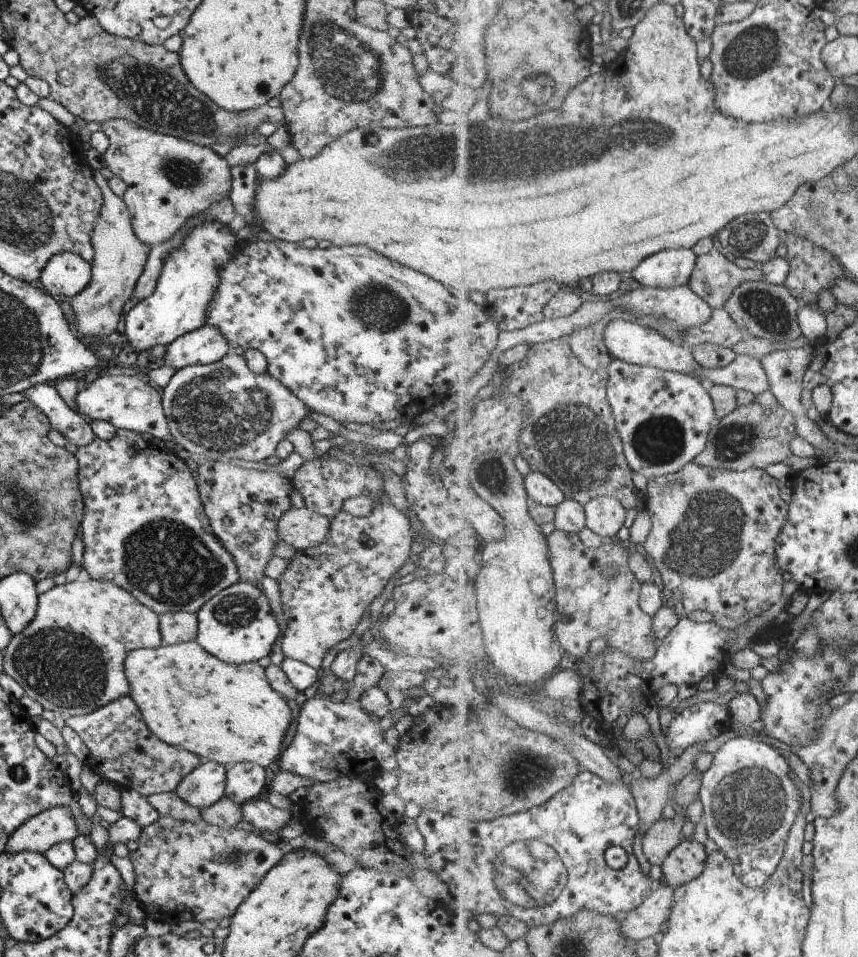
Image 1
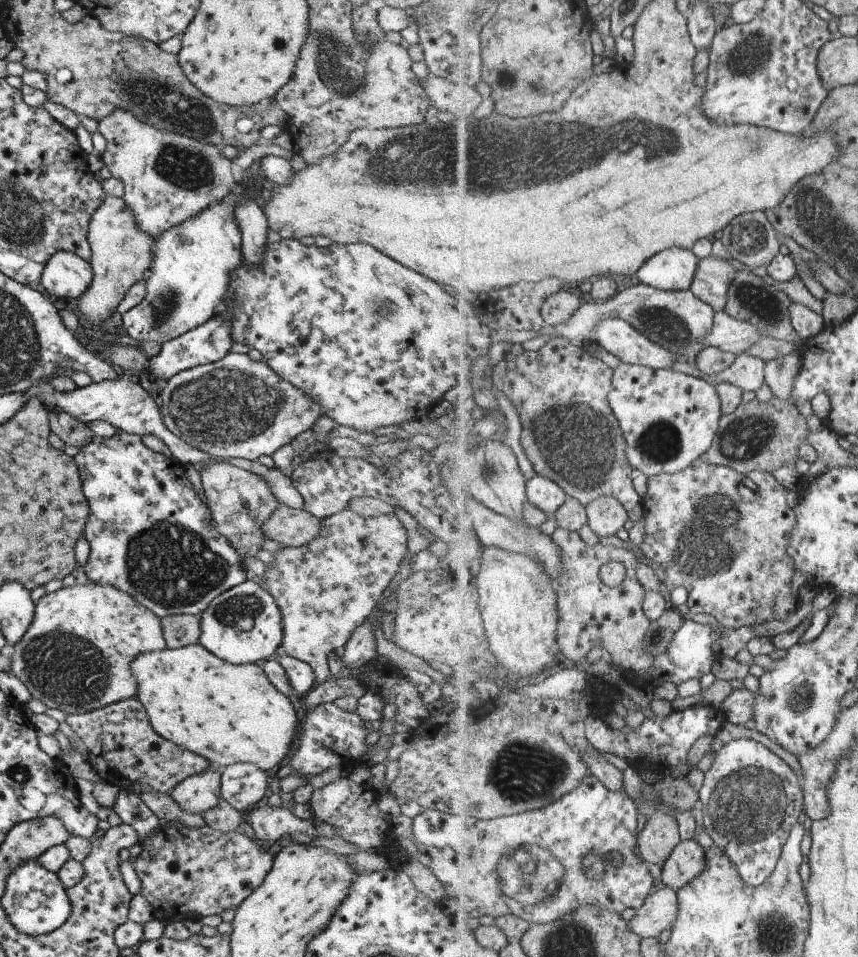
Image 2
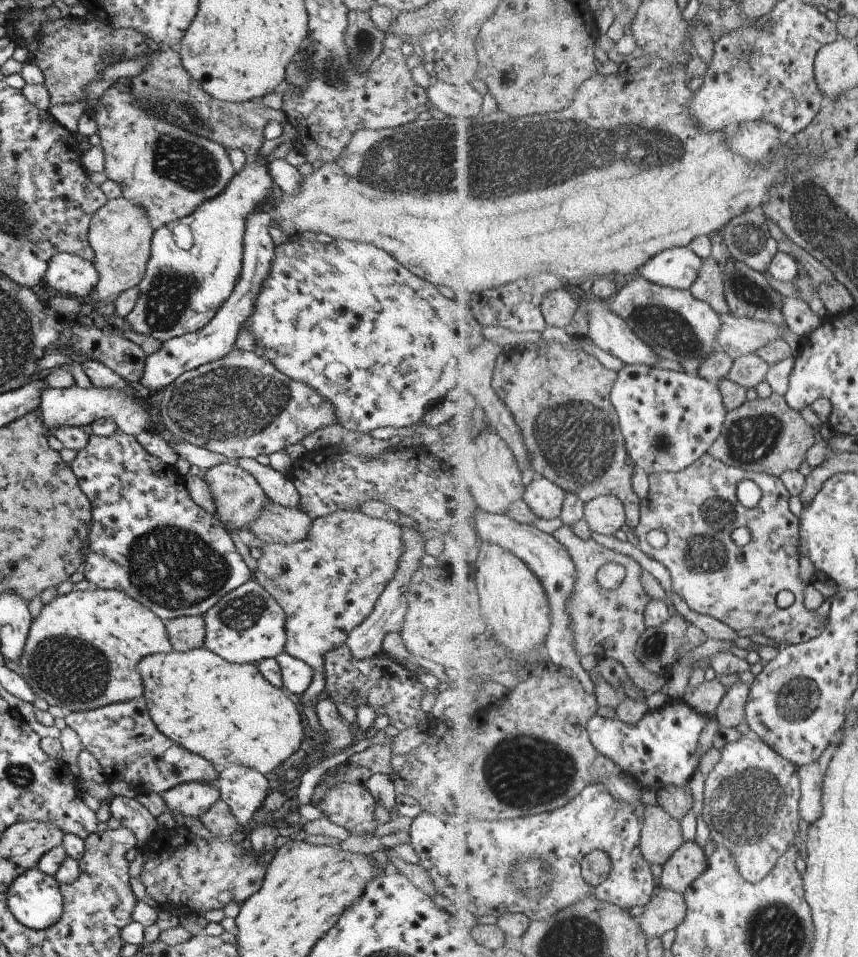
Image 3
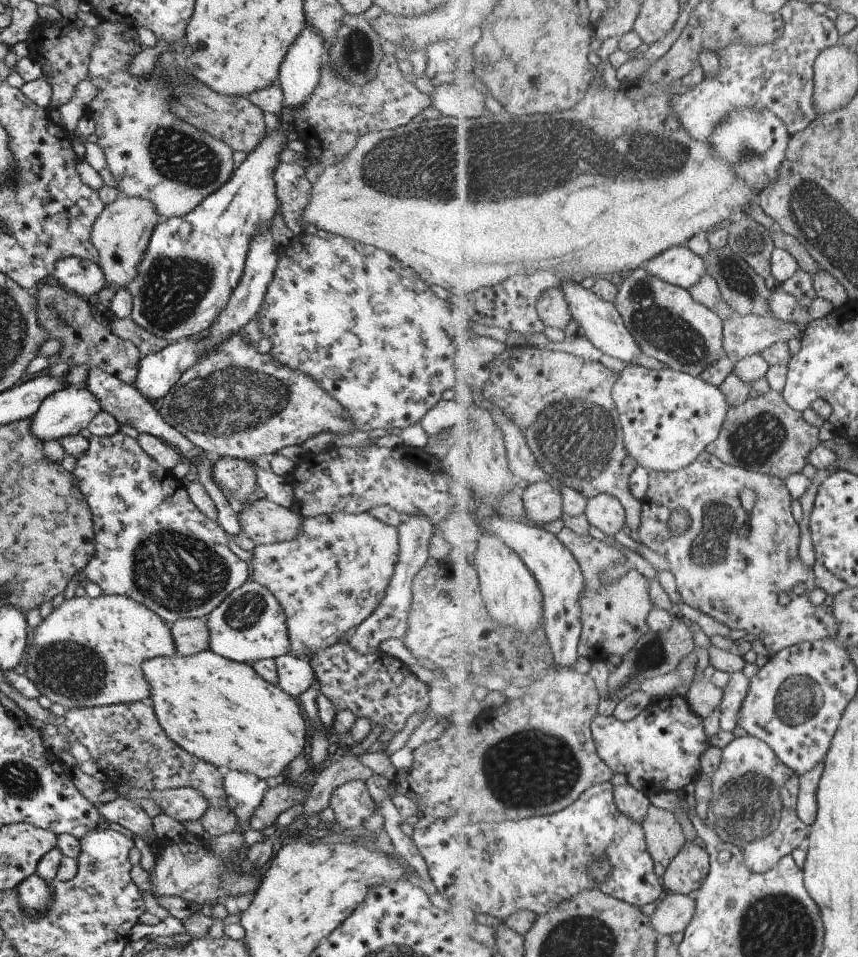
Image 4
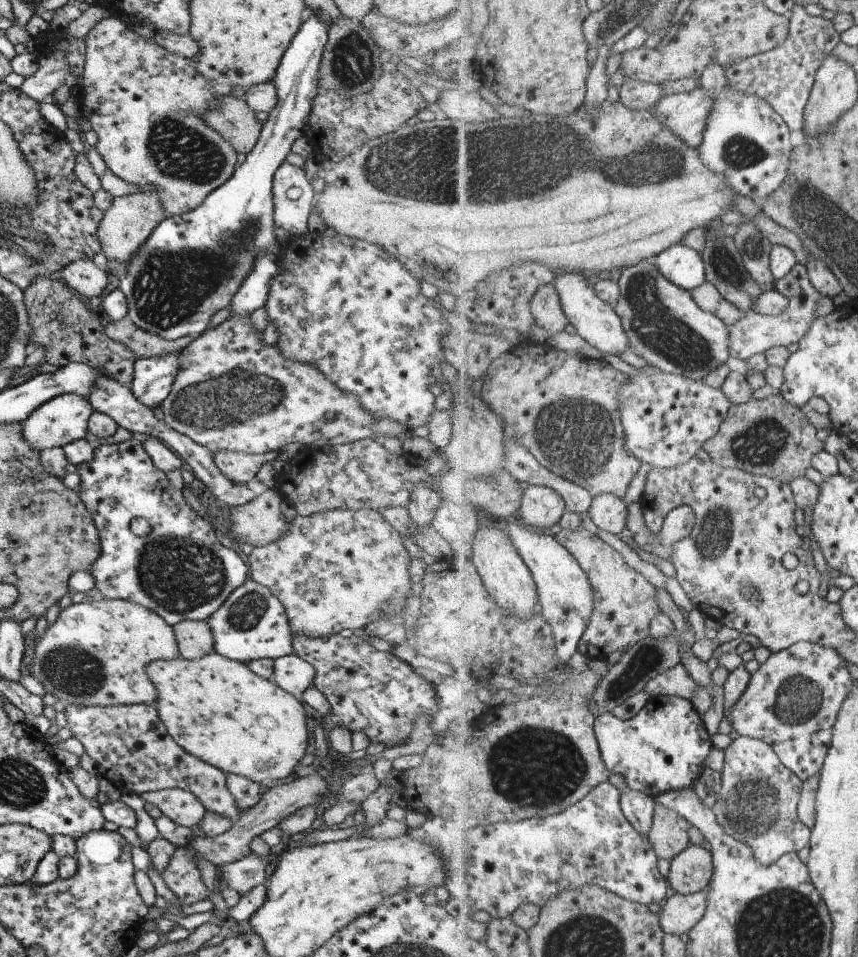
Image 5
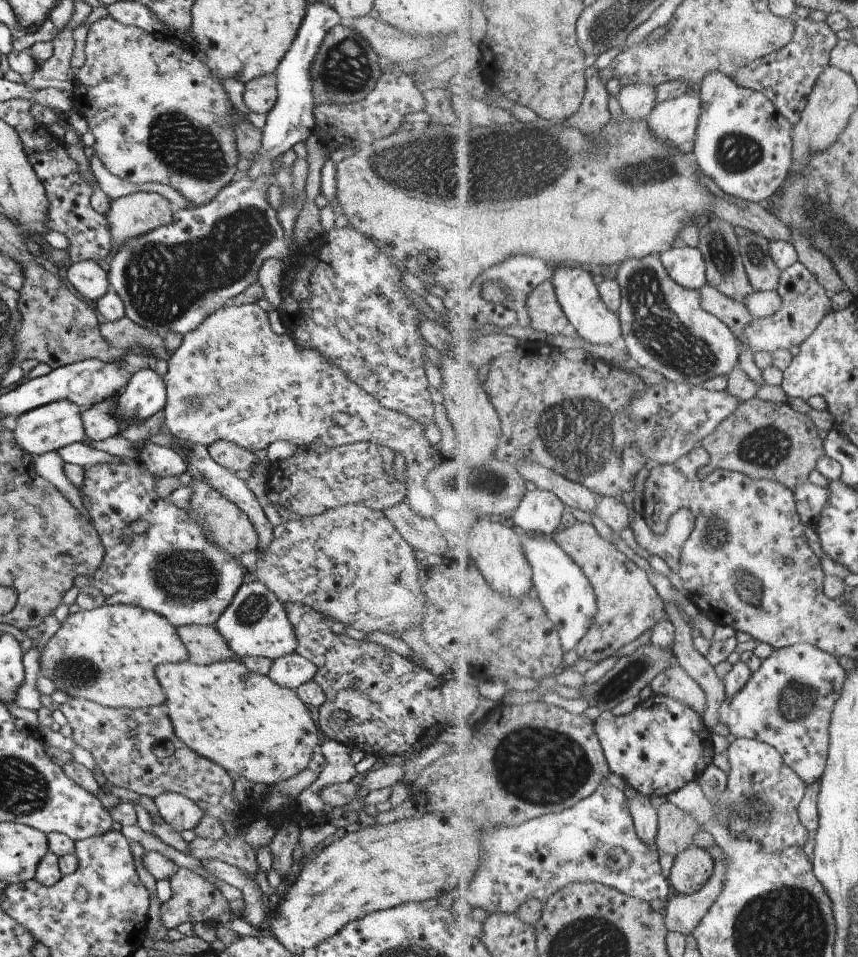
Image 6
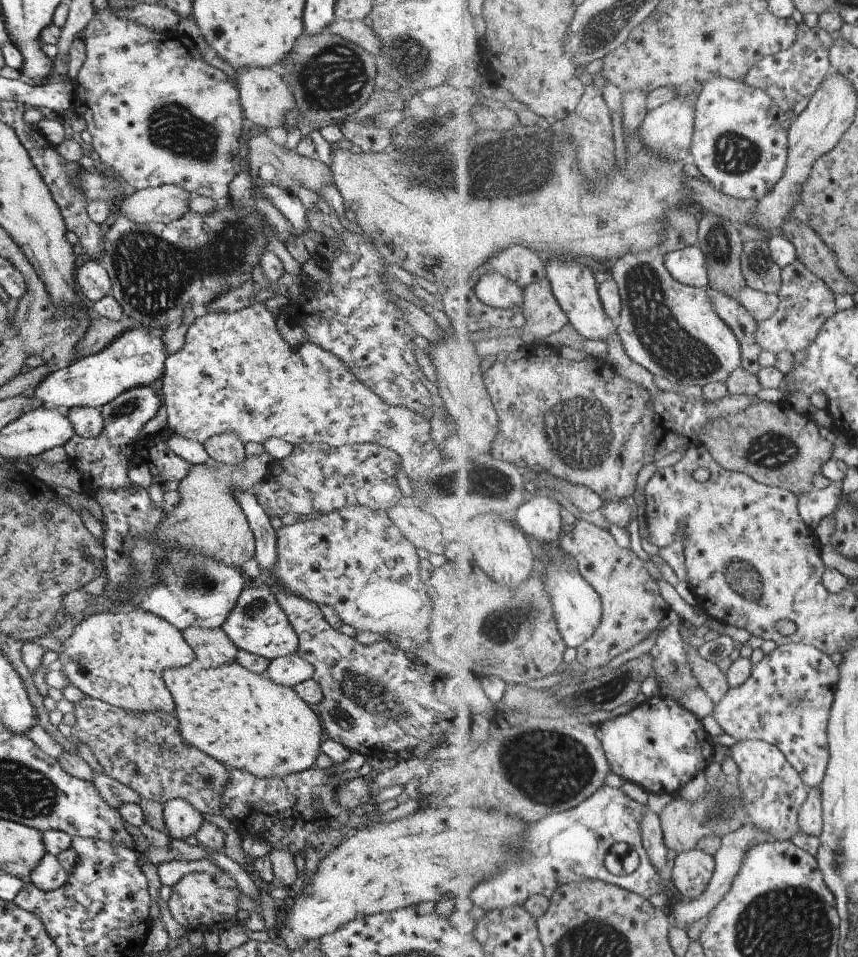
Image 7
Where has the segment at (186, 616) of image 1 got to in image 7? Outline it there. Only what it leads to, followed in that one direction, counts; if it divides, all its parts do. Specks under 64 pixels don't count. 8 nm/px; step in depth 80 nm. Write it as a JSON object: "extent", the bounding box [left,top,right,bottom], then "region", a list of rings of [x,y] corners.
{"extent":[181,627,238,669],"region":[[[187,627],[181,632],[183,640],[194,652],[194,664],[201,669],[225,665],[236,659],[238,650],[221,627],[212,629]]]}

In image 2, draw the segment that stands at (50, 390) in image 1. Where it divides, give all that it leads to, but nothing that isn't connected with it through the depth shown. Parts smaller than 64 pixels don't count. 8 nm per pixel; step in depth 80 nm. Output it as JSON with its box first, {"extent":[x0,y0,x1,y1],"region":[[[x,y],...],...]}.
{"extent":[46,408,93,449],"region":[[[57,408],[46,411],[50,433],[55,434],[65,445],[81,449],[91,442],[93,435],[87,424],[82,424]]]}

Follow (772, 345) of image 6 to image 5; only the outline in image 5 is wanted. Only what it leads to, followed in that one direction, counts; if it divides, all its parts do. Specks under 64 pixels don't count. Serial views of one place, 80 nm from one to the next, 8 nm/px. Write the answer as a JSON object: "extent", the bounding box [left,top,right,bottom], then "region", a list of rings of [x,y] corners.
{"extent":[730,262,823,362],"region":[[[798,262],[786,277],[776,280],[773,288],[789,300],[785,312],[781,312],[777,316],[749,312],[739,322],[730,326],[732,338],[730,350],[733,357],[747,362],[752,356],[766,353],[769,349],[791,346],[795,342],[800,343],[809,329],[812,328],[812,324],[819,318],[815,314],[815,310],[817,310],[817,304],[819,304],[823,295],[816,286],[813,286],[808,267],[805,264]]]}

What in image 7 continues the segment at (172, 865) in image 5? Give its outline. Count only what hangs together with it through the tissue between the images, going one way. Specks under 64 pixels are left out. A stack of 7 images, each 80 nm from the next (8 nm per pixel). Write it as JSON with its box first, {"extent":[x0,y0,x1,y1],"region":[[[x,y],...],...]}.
{"extent":[166,871,239,931],"region":[[[221,871],[210,876],[208,873],[190,873],[183,875],[170,886],[171,895],[166,902],[175,922],[185,930],[220,931],[224,926],[236,922],[237,896],[239,891],[235,881]]]}

